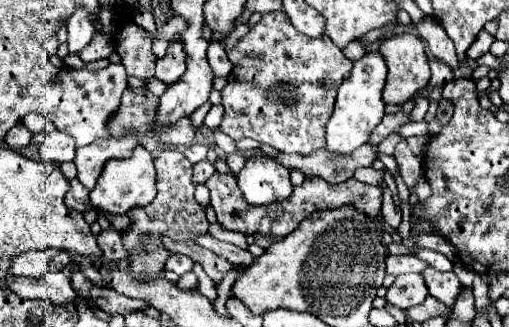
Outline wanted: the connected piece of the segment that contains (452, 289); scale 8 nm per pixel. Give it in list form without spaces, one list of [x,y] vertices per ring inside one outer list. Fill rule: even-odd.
[[[429,266],[429,268],[425,268],[425,272],[421,272],[421,276],[423,276],[423,280],[429,288],[429,294],[433,298],[443,302],[445,306],[455,302],[461,284],[453,272],[439,272],[433,266]]]

